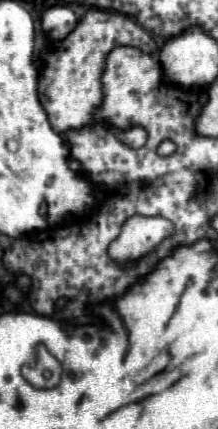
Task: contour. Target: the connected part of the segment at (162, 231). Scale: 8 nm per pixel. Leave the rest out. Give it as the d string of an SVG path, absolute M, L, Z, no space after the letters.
M143 215L129 217L115 241L111 241L107 253L117 263L133 263L139 257L155 249L165 237L173 233L173 225L167 219L151 219Z

